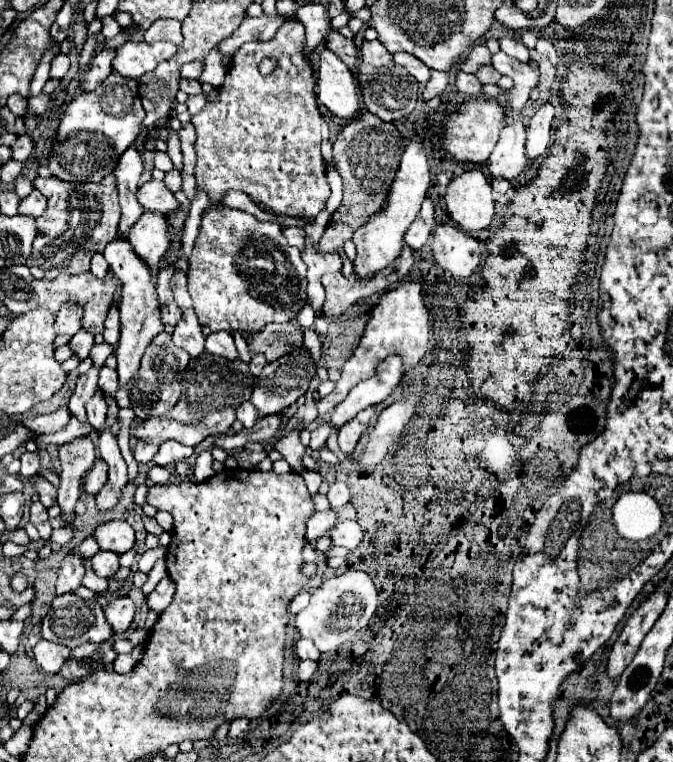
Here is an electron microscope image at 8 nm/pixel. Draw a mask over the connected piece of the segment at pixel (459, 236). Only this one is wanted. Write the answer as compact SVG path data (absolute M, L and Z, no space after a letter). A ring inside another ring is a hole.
M440 224L434 230L434 260L452 276L466 278L480 266L480 244L466 232Z

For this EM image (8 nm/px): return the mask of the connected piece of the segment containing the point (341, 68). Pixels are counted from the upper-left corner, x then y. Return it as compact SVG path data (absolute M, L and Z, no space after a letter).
M320 50L316 62L316 94L318 100L338 118L352 120L358 116L358 88L350 68L332 52Z

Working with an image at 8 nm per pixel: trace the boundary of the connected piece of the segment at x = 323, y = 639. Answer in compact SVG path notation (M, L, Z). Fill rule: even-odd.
M348 570L336 578L324 580L320 588L312 592L310 604L296 614L294 626L302 638L310 638L320 652L338 650L344 642L352 640L362 628L368 626L372 614L376 614L378 592L366 572Z

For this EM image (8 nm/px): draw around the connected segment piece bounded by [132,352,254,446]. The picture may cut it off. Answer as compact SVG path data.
M200 354L200 358L190 360L188 370L182 376L182 394L176 406L158 418L146 418L136 424L132 434L136 440L162 444L166 440L176 440L186 446L198 446L208 436L222 436L232 422L236 420L236 406L240 402L250 400L254 378L248 374L248 364L242 360L224 362L224 358L216 358L214 354Z

